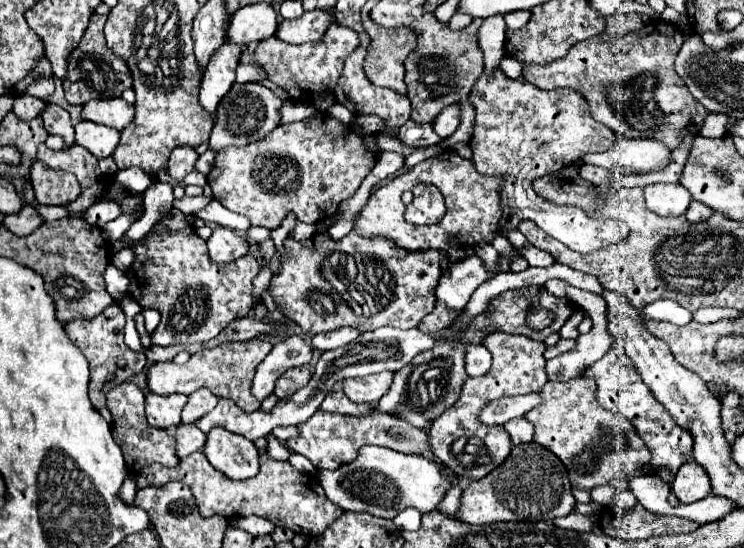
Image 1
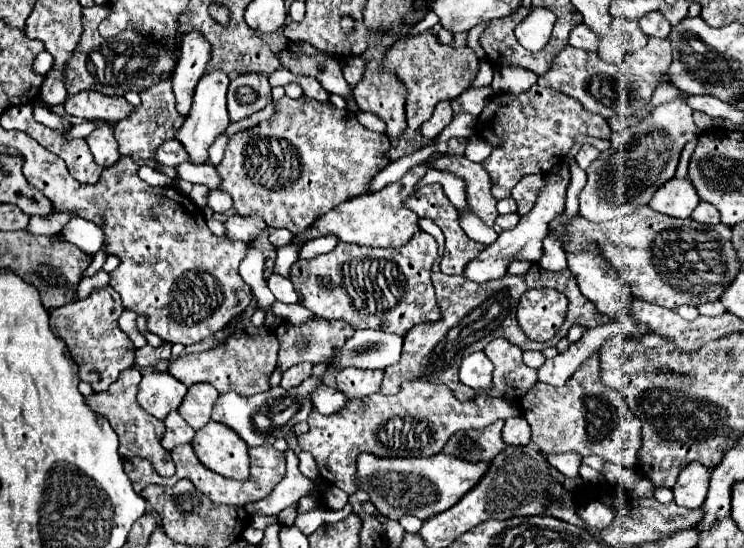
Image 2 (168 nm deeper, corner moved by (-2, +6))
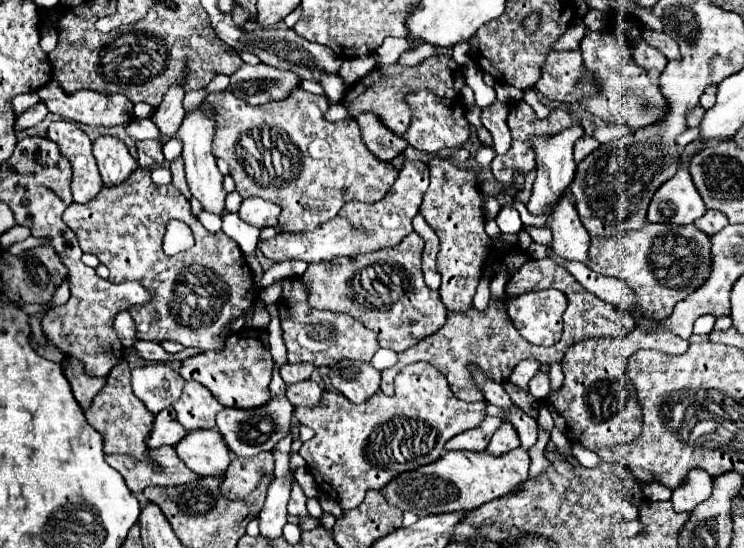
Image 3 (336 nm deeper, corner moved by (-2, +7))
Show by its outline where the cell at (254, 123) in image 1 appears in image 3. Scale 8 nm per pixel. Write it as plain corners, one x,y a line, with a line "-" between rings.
243,64
235,74
231,74
229,90
249,102
249,104
265,104
277,98
283,98
293,88
293,74
275,70
267,64
249,66

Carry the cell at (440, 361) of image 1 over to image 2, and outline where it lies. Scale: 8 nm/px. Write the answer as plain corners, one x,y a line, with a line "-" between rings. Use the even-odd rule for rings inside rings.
419,219
417,225
421,231
427,231
429,235
433,235
437,245
439,245
439,259
431,267
431,283
435,287
437,303
441,307
443,317
435,323
415,325
415,329
411,329
411,333
407,333
407,337
403,339
403,353
401,353
399,363
385,369
385,377
381,383
383,395
395,395
401,389
401,383
407,381
409,377
427,377
431,381
439,381
439,383
445,383
447,387
451,387
459,401
471,401
471,399
475,399
477,393
475,393
475,389
471,389
459,381
459,375
457,375
459,363
465,355
471,355
475,351
483,351
489,341
503,337
509,343
521,347
523,351
529,351
529,349
543,351
545,347
557,347
557,343
563,337
567,337
567,331
573,325
581,325
583,329
593,329
593,327
599,327
599,325
613,321
613,317
595,309
595,305
591,305
591,301
587,301
587,297
583,297
583,293
579,293
577,281
575,281
575,277
571,277
569,269
547,271
547,269
539,267
539,263
533,263
525,275
509,275
507,273
505,277
483,283
483,285
473,283
465,277
445,275
439,269
439,261
443,257
443,245
445,245
445,237
443,237
441,229
431,219
-
531,287
555,287
555,289
561,289
565,293
565,297
569,299
567,319
559,327
559,333
547,343
535,343
535,341
527,339
525,333
519,329
519,323
515,321
515,309
517,309
519,297
525,291
529,291

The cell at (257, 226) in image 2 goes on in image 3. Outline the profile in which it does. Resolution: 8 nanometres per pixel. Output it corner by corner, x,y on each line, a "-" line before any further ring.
247,198
247,200
243,200
237,214
243,222
261,230
267,226
277,226
279,212
281,212
281,208
273,202
267,202
263,198

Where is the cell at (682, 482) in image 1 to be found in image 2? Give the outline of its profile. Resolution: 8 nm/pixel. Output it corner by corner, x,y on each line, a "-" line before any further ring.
699,463
687,465
687,469
681,471
673,487
673,495
675,495
673,501
679,507
687,507
687,509
701,507
709,489
709,475
711,473
705,465
699,465

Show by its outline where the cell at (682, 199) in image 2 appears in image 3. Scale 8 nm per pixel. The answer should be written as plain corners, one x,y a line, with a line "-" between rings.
679,168
677,174
667,180
653,196
647,212
649,222
691,224
705,214
705,204
691,180
687,168

